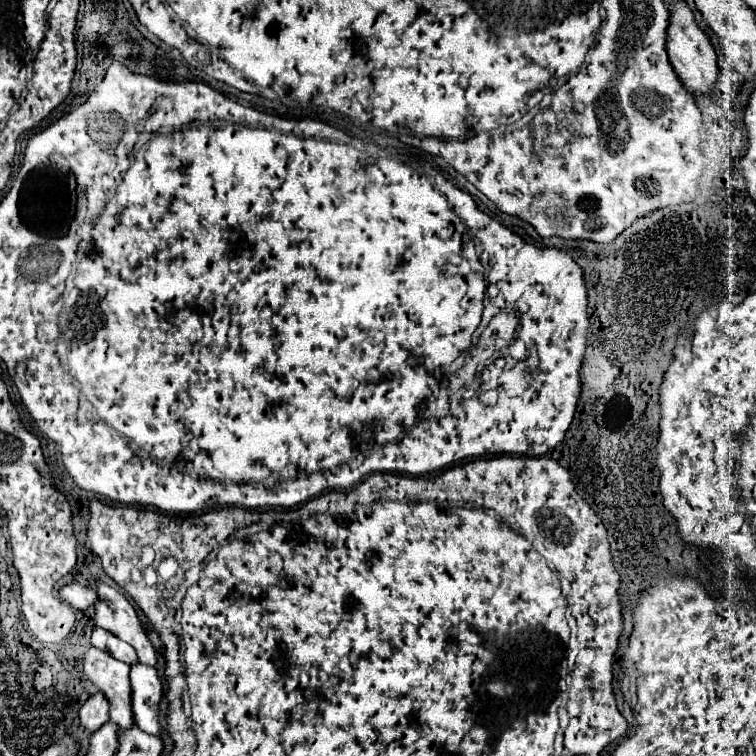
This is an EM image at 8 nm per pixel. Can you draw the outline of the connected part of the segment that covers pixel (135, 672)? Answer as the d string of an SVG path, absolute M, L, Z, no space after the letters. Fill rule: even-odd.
M143 663L131 665L131 687L137 727L151 735L159 735L161 733L159 705L163 699L163 685L157 675L157 669Z

